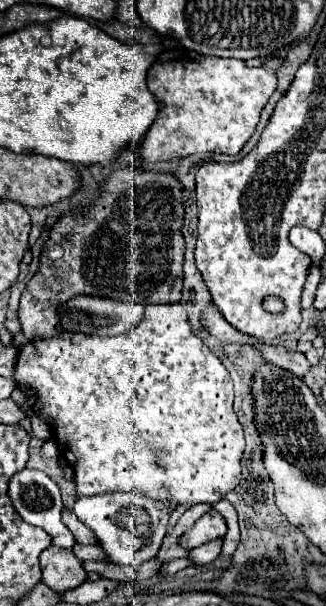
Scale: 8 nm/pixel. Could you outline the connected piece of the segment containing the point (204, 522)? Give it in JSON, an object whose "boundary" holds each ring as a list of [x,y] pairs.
{"boundary":[[[211,509],[201,519],[197,519],[189,531],[185,531],[185,535],[181,537],[181,545],[191,551],[211,539],[223,537],[225,531],[227,531],[227,525],[225,525],[223,515],[215,509]]]}

